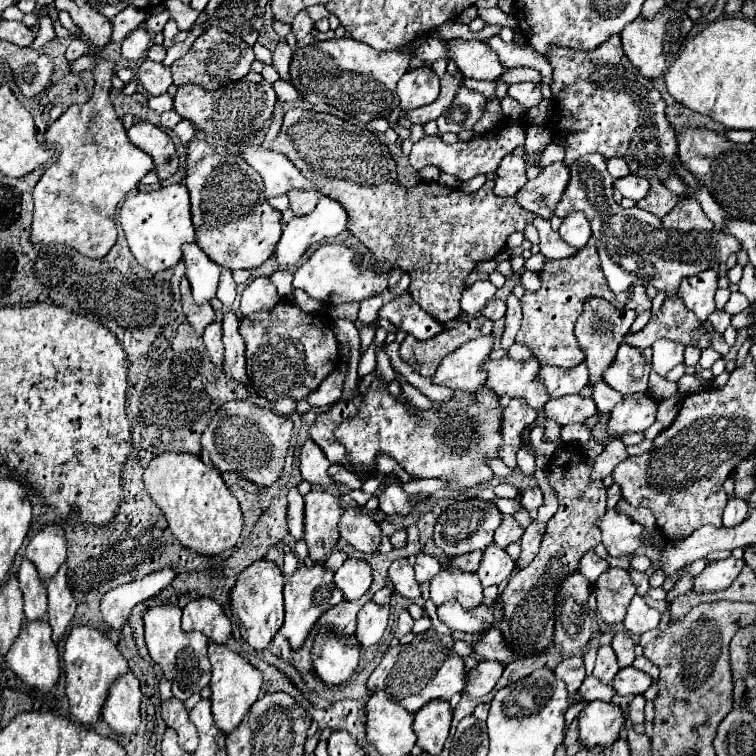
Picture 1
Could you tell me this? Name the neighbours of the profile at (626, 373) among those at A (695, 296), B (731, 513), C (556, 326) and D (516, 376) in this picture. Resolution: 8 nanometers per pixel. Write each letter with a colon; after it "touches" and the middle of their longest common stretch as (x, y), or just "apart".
A: apart
B: apart
C: apart
D: apart

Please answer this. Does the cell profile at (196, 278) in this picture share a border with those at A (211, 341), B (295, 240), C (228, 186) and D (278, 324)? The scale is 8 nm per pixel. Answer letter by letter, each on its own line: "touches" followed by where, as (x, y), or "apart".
A: apart
B: apart
C: touches (208, 255)
D: apart

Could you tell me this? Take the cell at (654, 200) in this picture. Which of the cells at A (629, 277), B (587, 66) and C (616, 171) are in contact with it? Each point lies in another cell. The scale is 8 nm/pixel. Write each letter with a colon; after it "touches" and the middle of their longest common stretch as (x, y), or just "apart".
A: touches (648, 211)
B: touches (656, 179)
C: apart

